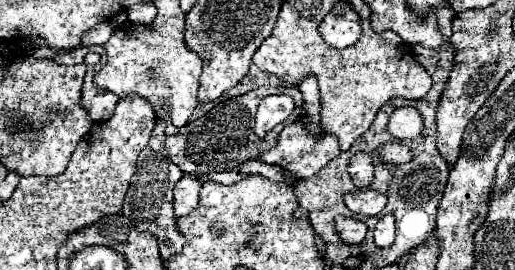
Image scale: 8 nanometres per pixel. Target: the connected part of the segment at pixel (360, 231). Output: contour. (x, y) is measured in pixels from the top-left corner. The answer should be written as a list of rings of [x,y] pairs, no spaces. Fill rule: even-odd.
[[[335,216],[335,230],[345,230],[345,236],[355,236],[355,244],[361,244],[367,234],[365,222],[351,218],[351,216]]]

